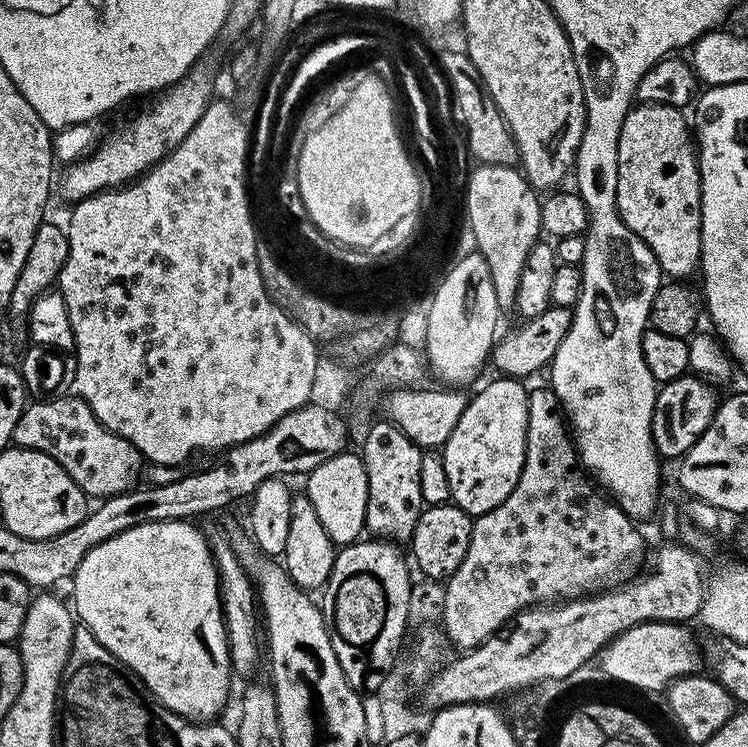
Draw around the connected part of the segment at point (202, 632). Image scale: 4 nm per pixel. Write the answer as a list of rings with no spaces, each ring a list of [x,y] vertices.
[[[188,520],[150,522],[106,538],[106,542],[94,546],[82,558],[75,576],[71,577],[71,603],[79,623],[90,629],[94,638],[152,691],[158,703],[188,720],[212,722],[223,710],[228,687],[234,681],[232,653],[228,650],[222,597],[208,539],[192,524],[195,523]]]

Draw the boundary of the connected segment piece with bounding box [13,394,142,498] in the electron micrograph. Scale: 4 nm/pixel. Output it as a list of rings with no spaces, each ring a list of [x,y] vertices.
[[[72,394],[64,398],[58,397],[46,398],[44,402],[34,402],[25,407],[22,418],[15,426],[13,443],[17,447],[34,449],[54,458],[70,474],[71,480],[90,498],[116,496],[120,492],[129,492],[137,487],[139,480],[136,479],[142,476],[142,457],[138,449],[126,438],[109,431],[90,410],[89,404],[80,397]]]

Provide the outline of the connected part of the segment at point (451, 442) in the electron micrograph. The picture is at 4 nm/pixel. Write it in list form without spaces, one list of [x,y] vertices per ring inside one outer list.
[[[495,378],[480,393],[475,397],[474,395],[469,399],[466,410],[462,414],[462,418],[458,420],[458,426],[454,426],[454,434],[450,434],[450,438],[444,443],[442,455],[445,464],[446,476],[449,479],[449,494],[451,496],[451,503],[460,507],[463,512],[468,513],[469,516],[475,518],[482,516],[487,512],[494,510],[500,503],[505,502],[514,486],[518,482],[518,474],[522,474],[522,466],[526,458],[526,434],[528,433],[528,394],[529,389],[523,388],[521,381],[516,378]]]

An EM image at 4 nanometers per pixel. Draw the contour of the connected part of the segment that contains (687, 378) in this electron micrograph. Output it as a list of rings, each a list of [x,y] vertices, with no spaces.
[[[685,374],[661,385],[652,415],[652,443],[658,456],[679,459],[705,433],[718,407],[718,395],[713,388],[709,381],[696,374]]]

